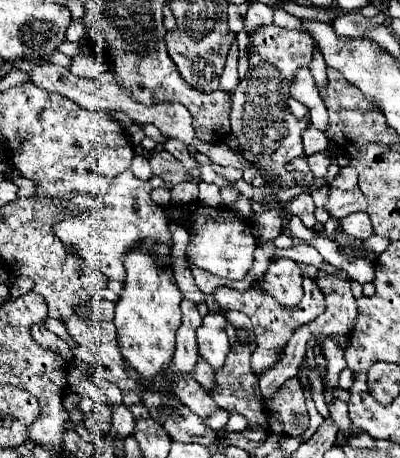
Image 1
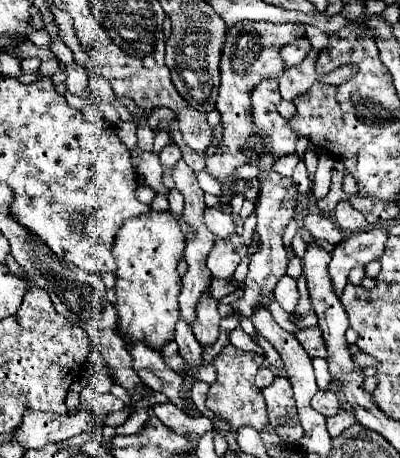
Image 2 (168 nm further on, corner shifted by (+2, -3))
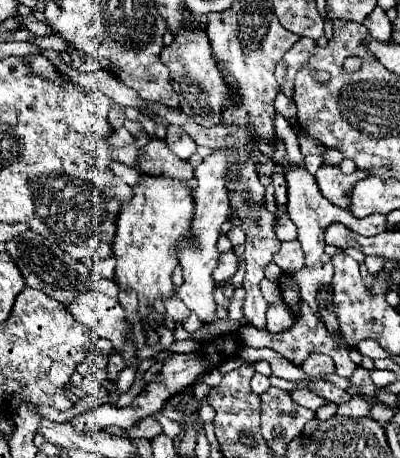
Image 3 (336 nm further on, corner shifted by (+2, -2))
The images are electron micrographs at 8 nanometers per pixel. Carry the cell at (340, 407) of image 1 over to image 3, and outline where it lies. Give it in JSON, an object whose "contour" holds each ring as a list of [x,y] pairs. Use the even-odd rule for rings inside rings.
{"contour":[[[308,389],[292,391],[292,399],[294,399],[298,405],[302,405],[302,407],[306,407],[306,409],[312,409],[312,411],[318,411],[320,407],[324,407],[324,405],[328,403],[326,399],[320,399],[320,395],[316,395],[316,393],[308,391]]]}

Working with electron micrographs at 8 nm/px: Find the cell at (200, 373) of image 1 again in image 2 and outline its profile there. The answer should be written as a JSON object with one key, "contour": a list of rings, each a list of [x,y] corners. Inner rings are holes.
{"contour":[[[180,318],[180,322],[176,322],[174,340],[176,340],[178,348],[180,348],[180,356],[182,356],[184,360],[188,360],[192,366],[198,366],[200,360],[202,360],[202,350],[204,350],[204,348],[200,348],[198,340],[196,340],[194,334],[192,334],[190,324],[184,322],[182,318]]]}

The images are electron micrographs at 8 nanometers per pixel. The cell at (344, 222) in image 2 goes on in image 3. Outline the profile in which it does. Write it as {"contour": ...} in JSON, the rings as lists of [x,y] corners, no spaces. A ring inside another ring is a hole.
{"contour":[[[320,167],[316,171],[316,181],[322,195],[336,207],[348,211],[348,187],[368,177],[366,171],[357,171],[352,175],[344,175],[338,167]]]}

